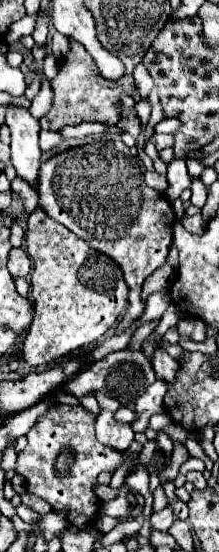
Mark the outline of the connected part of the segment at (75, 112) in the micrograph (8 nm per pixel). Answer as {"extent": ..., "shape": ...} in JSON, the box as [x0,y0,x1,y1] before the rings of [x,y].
{"extent":[39,41,135,131],"shape":[[[70,41],[70,52],[59,65],[59,75],[51,81],[51,91],[53,91],[53,105],[51,111],[39,119],[41,129],[51,129],[59,131],[65,125],[79,125],[83,121],[101,121],[107,125],[115,125],[119,121],[121,109],[113,109],[113,105],[119,101],[121,95],[131,95],[135,91],[133,77],[129,79],[119,79],[117,83],[123,87],[123,91],[113,91],[105,89],[95,81],[93,75],[93,59],[87,55],[83,45]]]}

